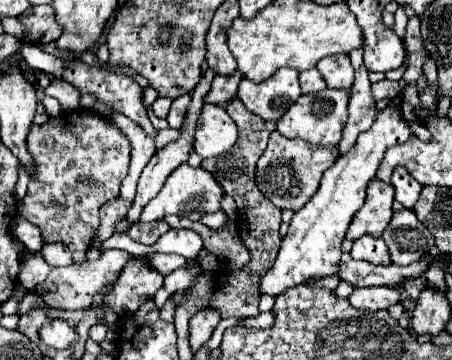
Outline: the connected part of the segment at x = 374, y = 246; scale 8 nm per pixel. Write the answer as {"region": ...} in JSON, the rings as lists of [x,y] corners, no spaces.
{"region":[[[363,235],[357,241],[353,241],[353,251],[351,251],[353,259],[363,259],[369,261],[373,265],[387,265],[391,263],[389,257],[389,249],[385,245],[385,241],[379,237],[371,237],[371,235]]]}

